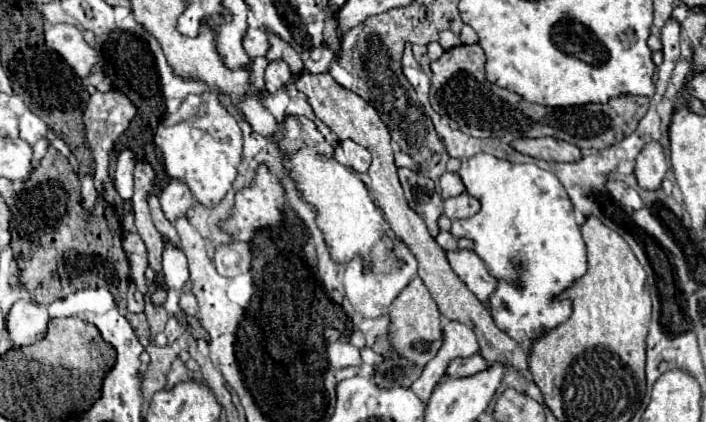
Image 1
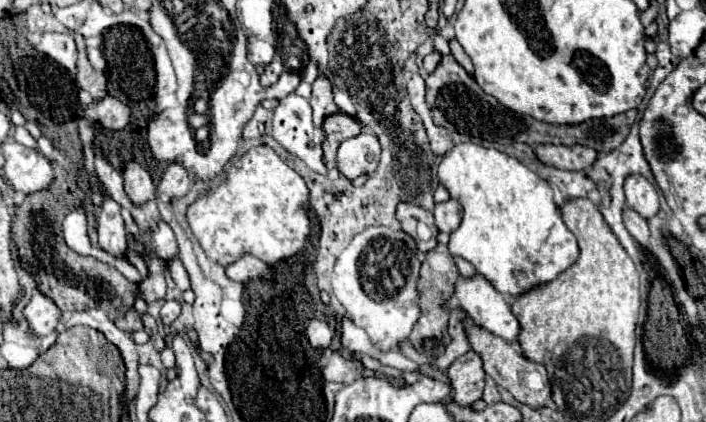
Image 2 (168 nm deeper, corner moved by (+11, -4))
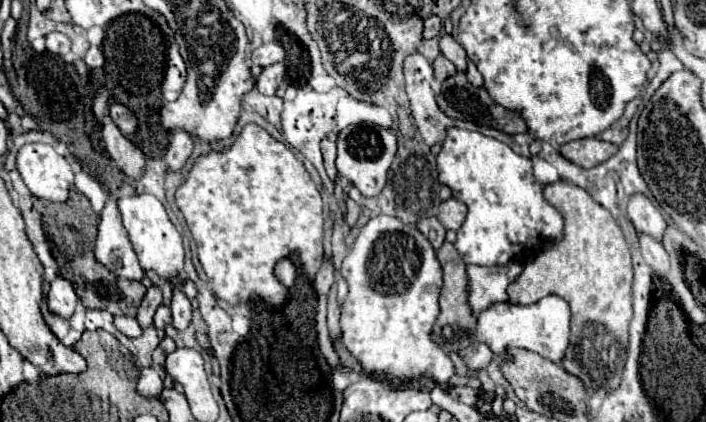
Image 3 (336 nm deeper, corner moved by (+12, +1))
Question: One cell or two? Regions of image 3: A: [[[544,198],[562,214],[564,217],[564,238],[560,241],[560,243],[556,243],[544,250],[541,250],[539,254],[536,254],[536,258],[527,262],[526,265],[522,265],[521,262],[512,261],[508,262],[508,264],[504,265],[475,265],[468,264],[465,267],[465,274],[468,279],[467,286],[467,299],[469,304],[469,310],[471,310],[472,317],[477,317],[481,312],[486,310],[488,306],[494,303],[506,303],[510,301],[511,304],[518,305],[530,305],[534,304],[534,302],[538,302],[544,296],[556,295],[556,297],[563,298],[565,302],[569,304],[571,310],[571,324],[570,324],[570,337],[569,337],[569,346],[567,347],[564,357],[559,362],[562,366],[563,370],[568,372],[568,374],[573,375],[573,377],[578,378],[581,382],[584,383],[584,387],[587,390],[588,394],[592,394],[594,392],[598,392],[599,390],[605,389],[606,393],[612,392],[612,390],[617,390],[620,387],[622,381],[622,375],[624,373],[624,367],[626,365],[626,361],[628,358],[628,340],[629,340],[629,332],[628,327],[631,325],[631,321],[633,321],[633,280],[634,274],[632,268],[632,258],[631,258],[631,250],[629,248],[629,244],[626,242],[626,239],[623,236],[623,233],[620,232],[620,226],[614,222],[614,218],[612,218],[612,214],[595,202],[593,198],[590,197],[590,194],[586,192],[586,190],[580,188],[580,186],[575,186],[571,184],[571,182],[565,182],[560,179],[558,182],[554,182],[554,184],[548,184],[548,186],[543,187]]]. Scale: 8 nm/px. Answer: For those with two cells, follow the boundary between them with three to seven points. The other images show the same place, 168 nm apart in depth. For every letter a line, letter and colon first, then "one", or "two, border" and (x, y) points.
A: two, border (523, 265), (513, 282), (506, 289), (509, 300)

